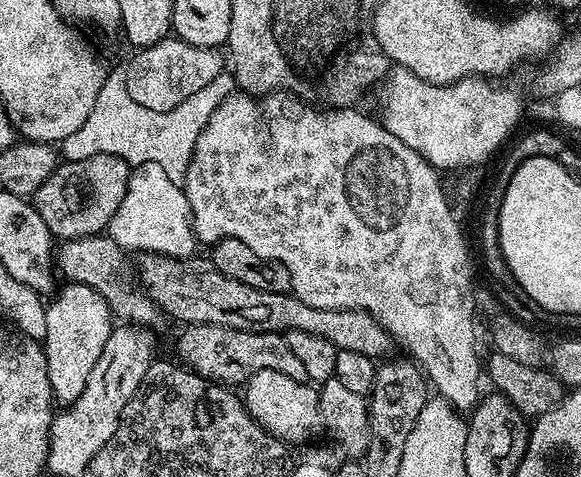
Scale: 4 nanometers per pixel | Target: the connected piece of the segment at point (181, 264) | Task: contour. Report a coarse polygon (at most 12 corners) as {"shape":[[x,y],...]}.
{"shape":[[140,254],[143,290],[180,324],[297,330],[373,360],[392,335],[365,310],[310,308],[200,257]]}

